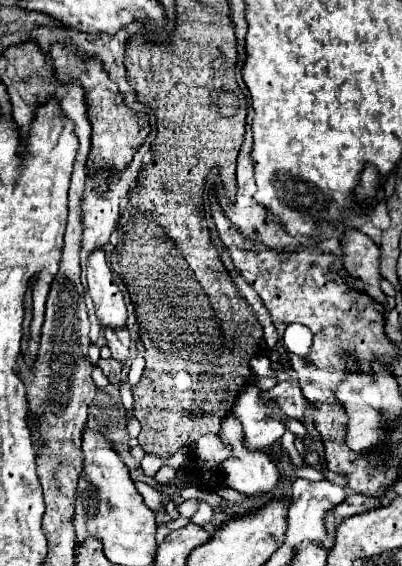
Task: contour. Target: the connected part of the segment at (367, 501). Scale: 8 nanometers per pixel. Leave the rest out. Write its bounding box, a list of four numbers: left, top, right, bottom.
[332,494,380,518]

